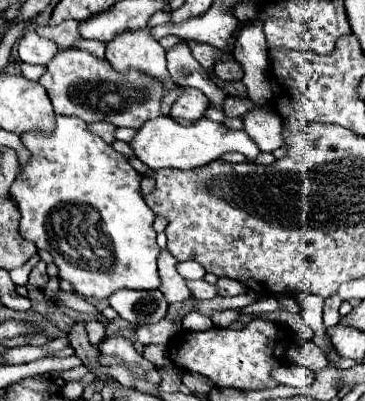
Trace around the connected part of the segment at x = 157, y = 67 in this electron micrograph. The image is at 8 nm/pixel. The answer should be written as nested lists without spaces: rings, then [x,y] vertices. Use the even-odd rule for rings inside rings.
[[[148,29],[126,31],[126,35],[118,35],[114,43],[106,45],[106,61],[116,71],[126,73],[136,69],[158,81],[166,91],[176,89],[166,69],[166,51],[156,39],[150,37]]]

